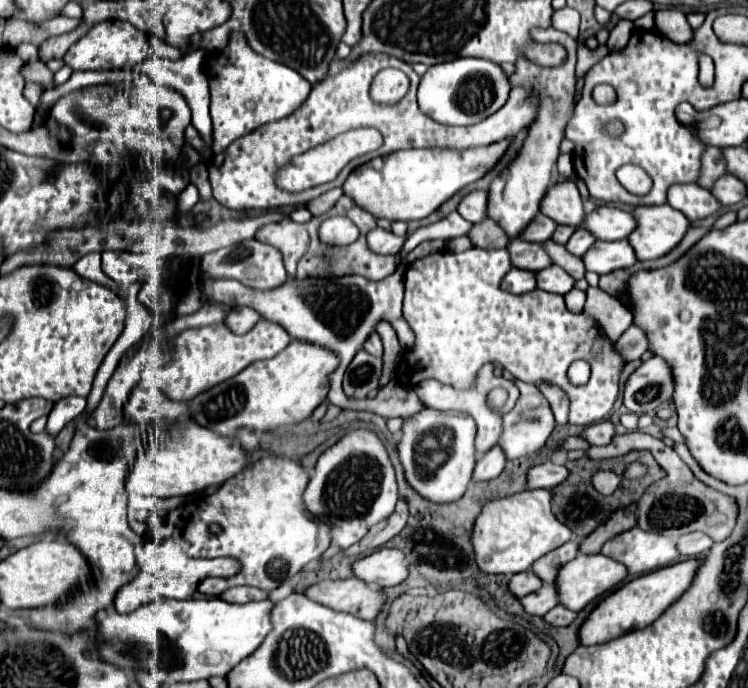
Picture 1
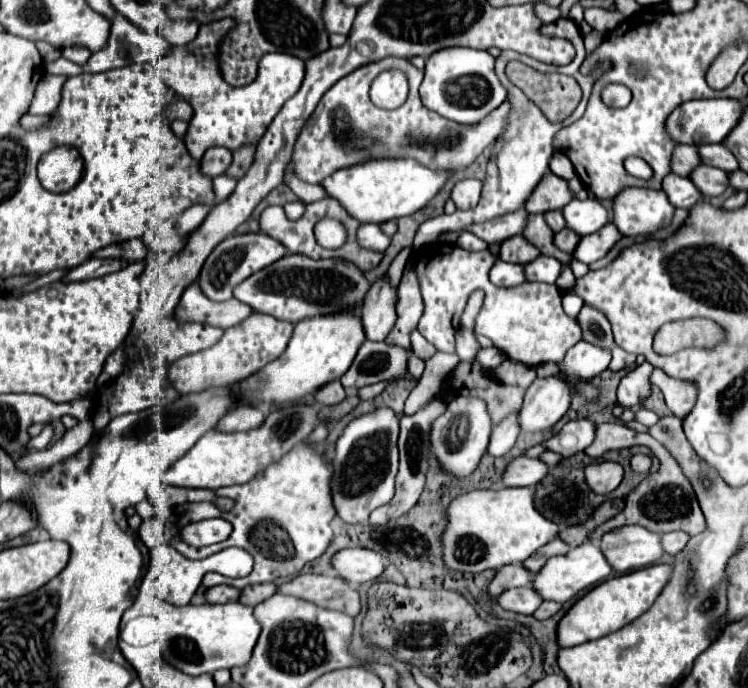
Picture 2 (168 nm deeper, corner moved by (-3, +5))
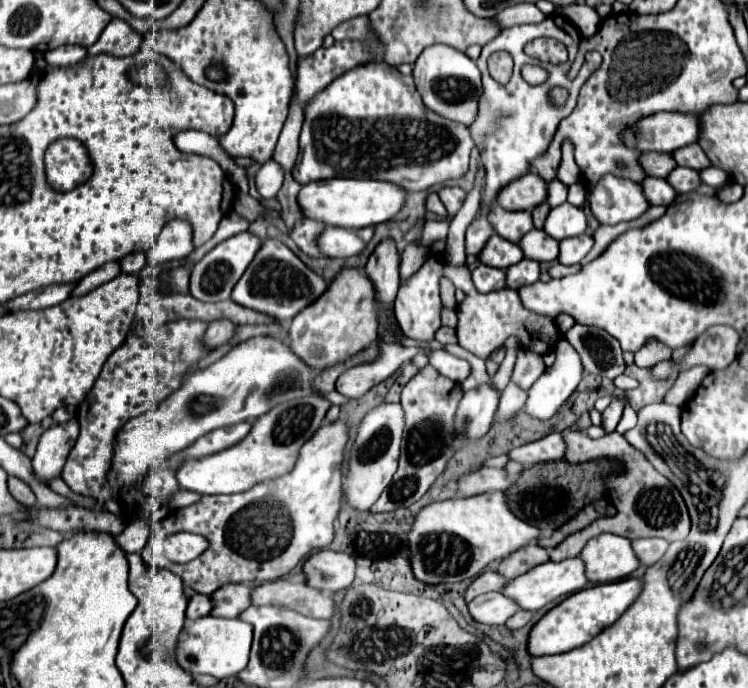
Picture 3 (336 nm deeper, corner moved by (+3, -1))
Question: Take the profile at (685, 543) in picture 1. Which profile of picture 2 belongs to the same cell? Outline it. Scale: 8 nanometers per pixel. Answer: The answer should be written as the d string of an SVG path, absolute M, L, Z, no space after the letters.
M672 531L672 533L662 533L660 535L660 543L664 547L664 553L668 555L676 555L678 551L684 549L684 543L688 543L688 535L684 535L682 531Z

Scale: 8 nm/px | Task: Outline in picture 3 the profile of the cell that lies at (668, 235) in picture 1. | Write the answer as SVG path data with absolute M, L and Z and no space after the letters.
M604 175L588 197L590 209L602 225L634 221L650 209L638 183L614 175Z

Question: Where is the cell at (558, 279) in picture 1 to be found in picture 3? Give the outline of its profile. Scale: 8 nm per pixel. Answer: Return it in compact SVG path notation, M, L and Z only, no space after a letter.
M522 259L518 265L506 269L506 285L510 289L520 289L524 285L532 285L540 279L540 263L532 259Z

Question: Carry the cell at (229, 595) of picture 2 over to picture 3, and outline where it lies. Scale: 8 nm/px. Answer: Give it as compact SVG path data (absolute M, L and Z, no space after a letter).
M194 595L188 603L188 609L186 609L186 619L188 621L194 621L198 617L204 617L204 615L210 615L212 611L212 601L208 595Z

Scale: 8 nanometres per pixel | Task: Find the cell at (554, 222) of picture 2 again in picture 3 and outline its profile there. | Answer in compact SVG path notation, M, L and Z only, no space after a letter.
M544 203L544 205L538 205L534 211L532 211L532 217L534 217L534 227L536 229L544 229L544 221L550 213L550 205Z

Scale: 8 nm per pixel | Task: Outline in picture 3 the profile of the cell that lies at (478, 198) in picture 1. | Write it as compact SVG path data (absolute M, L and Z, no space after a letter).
M442 187L442 189L438 191L438 195L440 195L444 207L448 209L448 215L454 217L454 215L458 213L458 209L462 207L462 203L464 203L466 191L460 189L460 187Z

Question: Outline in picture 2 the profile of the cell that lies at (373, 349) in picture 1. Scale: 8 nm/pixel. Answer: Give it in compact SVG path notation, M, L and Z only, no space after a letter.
M378 277L368 289L360 315L366 331L366 339L384 341L396 323L396 289L388 283L388 277Z

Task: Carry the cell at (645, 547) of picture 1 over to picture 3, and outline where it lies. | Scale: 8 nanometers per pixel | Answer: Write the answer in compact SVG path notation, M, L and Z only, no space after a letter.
M612 533L590 539L580 557L586 563L586 575L592 583L618 581L640 567L640 561L632 549L632 541Z

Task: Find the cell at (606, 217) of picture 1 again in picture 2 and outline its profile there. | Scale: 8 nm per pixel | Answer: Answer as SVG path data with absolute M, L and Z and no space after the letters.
M574 197L568 205L564 205L562 215L564 215L566 227L578 235L594 233L608 223L606 209L596 199L580 201Z

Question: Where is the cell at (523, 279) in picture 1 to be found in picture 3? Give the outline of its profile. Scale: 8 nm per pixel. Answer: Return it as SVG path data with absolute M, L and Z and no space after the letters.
M478 265L472 271L472 281L474 281L474 287L482 293L498 291L498 289L506 287L506 271L494 269L494 267L488 267L488 265Z

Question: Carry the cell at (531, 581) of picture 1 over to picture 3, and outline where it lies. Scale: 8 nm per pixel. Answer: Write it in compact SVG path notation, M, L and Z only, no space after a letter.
M486 571L466 589L466 601L472 601L474 597L488 591L502 591L504 587L506 587L506 577L502 577L498 571Z

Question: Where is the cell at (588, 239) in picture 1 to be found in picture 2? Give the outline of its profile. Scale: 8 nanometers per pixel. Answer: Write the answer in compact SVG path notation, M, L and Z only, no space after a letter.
M562 229L562 231L554 233L554 245L560 251L566 251L566 253L572 253L576 249L578 239L580 239L580 235L576 235L574 231L568 231L568 229Z

